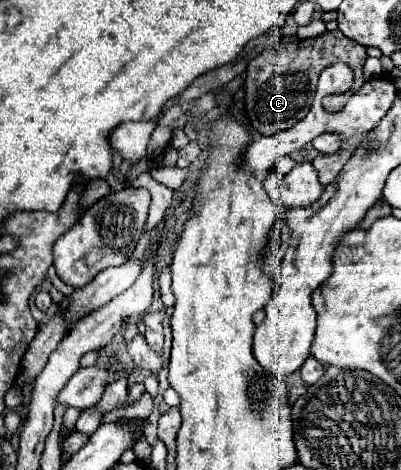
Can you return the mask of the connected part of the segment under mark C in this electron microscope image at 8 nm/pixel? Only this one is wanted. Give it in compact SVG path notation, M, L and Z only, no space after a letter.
M327 31L313 39L299 39L293 43L277 43L267 51L259 53L247 65L247 79L245 79L245 113L255 131L261 135L273 135L293 127L301 117L307 115L319 73L343 61L355 73L355 87L363 85L363 63L367 59L365 47L357 41L351 41L341 31Z

